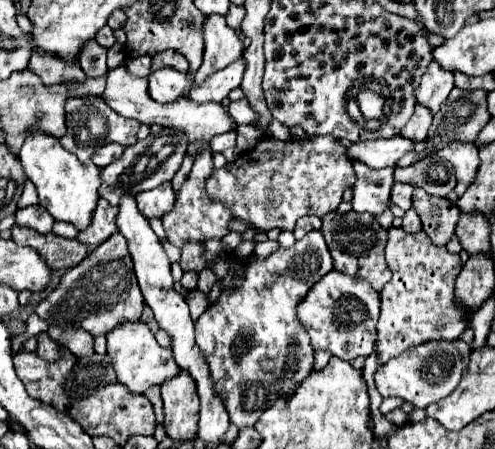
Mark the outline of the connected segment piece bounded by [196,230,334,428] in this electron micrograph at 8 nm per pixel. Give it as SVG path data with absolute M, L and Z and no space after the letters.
M312 230L288 250L278 248L280 244L276 240L260 242L254 250L256 258L250 260L246 266L246 280L242 282L240 290L222 292L220 300L196 320L196 344L208 362L214 392L224 402L224 408L230 414L232 424L236 424L238 428L252 426L260 418L260 414L268 410L280 396L292 394L294 388L312 372L314 364L310 338L306 338L306 332L302 330L302 326L298 326L294 306L304 296L304 292L310 286L314 286L314 282L318 282L324 274L328 274L334 268L332 258L324 234L320 230Z

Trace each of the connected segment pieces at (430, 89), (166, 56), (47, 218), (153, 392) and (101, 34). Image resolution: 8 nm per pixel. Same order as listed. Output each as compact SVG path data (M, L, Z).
M432 60L426 68L426 74L420 80L420 86L416 90L416 102L430 106L432 114L440 110L444 100L448 98L450 90L454 88L454 78L452 72L438 66L436 60Z
M166 50L166 52L156 54L152 58L152 70L162 68L162 66L174 66L176 70L182 70L182 72L190 70L190 64L186 62L186 58L180 52L176 52L176 50Z
M36 204L36 206L30 206L30 208L18 208L16 210L16 224L46 234L46 232L52 230L54 218L48 210L42 210L42 206Z
M150 386L150 388L146 390L146 396L148 396L148 400L150 400L152 406L154 406L154 412L156 412L156 420L158 420L158 424L162 424L164 421L164 410L160 394L160 386Z
M102 26L100 30L98 30L98 34L96 34L96 42L100 44L100 46L104 46L104 48L110 48L110 46L114 46L114 34L112 34L112 28L110 26Z

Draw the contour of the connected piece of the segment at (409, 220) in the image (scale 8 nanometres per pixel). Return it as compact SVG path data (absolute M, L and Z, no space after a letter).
M414 208L406 210L406 214L404 214L404 222L402 222L402 228L404 228L406 232L410 232L410 234L422 230L422 222L418 220L418 214L416 214Z

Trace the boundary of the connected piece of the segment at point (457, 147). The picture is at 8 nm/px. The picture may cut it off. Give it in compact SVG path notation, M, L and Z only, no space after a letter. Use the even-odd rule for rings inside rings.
M450 142L442 148L432 148L428 150L428 156L444 158L454 166L456 174L456 188L454 192L462 196L466 192L466 186L474 180L474 170L478 170L478 148L474 142Z

